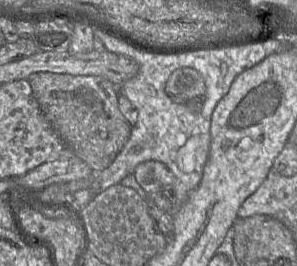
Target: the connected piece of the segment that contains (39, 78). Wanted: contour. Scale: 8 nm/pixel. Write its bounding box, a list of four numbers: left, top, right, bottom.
[29,72,131,172]

